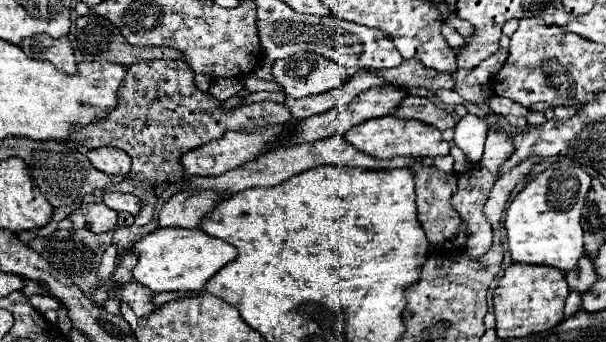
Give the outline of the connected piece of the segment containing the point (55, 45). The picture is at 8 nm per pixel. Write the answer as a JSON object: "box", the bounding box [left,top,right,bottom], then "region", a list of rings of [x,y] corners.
{"box":[20,34,76,74],"region":[[[38,34],[38,36],[22,40],[20,48],[24,50],[24,54],[28,54],[32,58],[44,58],[44,60],[52,62],[58,70],[62,70],[66,74],[76,72],[76,58],[74,58],[70,40],[66,36],[52,38],[46,34]]]}

